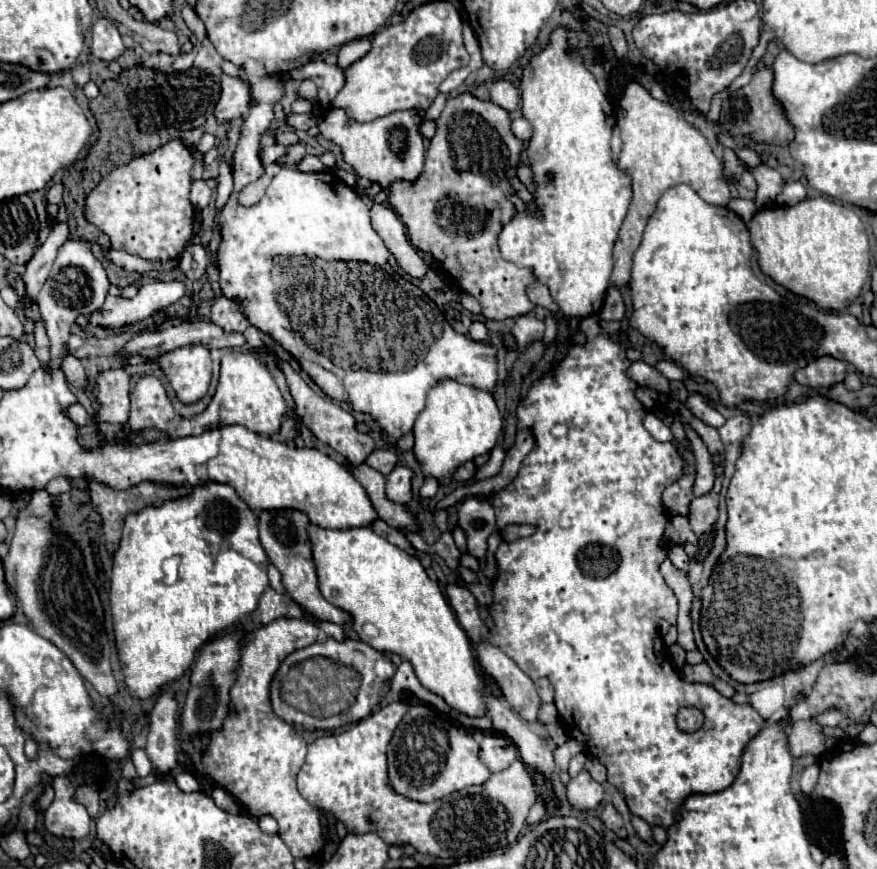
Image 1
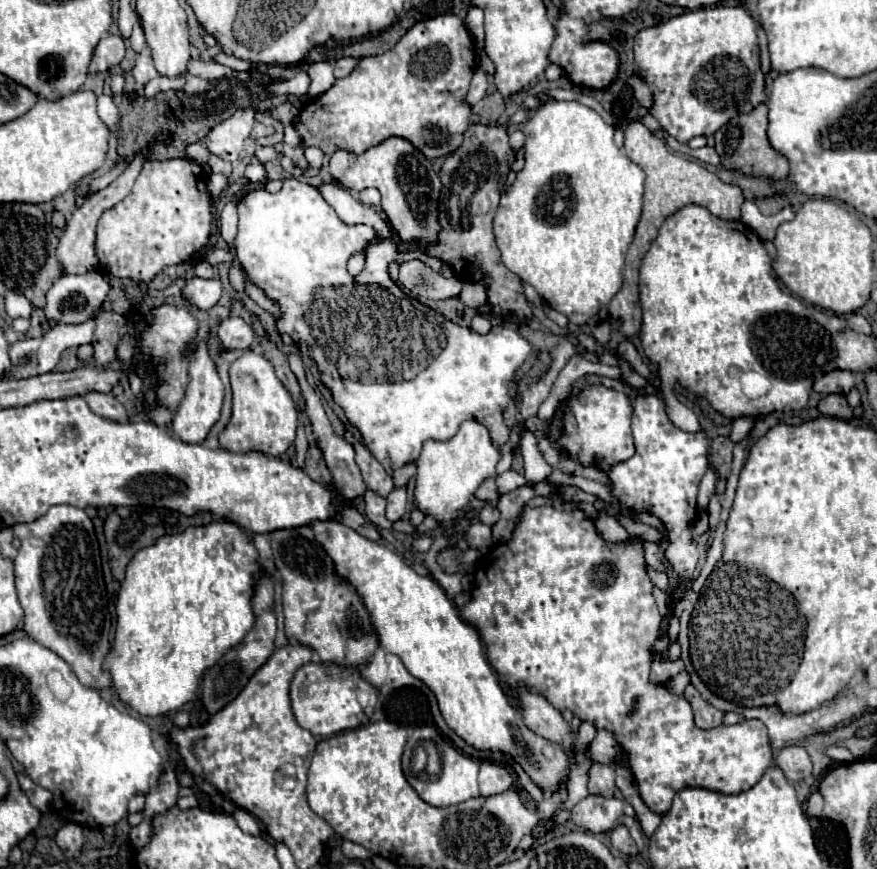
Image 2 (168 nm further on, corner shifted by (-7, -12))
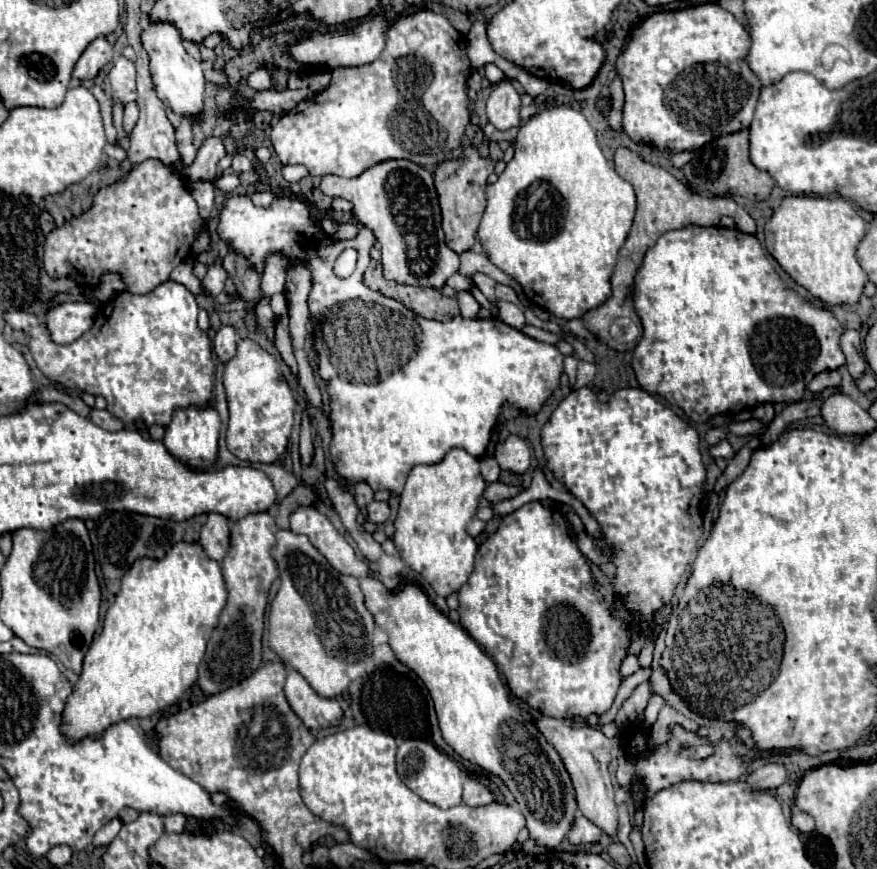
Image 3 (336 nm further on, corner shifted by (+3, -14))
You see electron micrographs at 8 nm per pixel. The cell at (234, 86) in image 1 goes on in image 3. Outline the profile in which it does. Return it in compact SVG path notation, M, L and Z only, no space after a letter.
M208 138L200 146L196 160L182 170L182 176L188 182L214 182L216 180L216 164L226 156L220 138Z

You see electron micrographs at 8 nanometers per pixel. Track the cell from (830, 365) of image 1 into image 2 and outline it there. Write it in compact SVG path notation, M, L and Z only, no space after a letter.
M834 370L814 382L818 394L848 394L854 388L854 374L846 370Z

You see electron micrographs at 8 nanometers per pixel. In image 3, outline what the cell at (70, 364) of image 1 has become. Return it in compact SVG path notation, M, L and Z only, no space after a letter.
M92 408L90 420L92 420L96 426L100 426L100 428L104 428L104 430L108 430L108 432L118 432L118 430L124 428L122 420L118 420L118 418L116 418L114 414L110 414L108 410L96 410L96 408Z

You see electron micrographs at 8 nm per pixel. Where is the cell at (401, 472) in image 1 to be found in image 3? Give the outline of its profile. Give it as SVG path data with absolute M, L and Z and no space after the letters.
M376 500L372 504L368 504L366 512L368 512L368 522L372 522L372 524L382 524L390 516L388 504L386 502L376 502Z

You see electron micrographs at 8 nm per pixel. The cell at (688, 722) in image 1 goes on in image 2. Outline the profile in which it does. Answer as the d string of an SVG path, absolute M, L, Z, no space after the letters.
M692 684L686 686L684 696L692 704L692 708L694 708L694 720L696 720L696 726L698 728L710 730L710 728L716 728L716 726L722 724L724 712L718 710L718 708L714 708L710 702L706 702Z

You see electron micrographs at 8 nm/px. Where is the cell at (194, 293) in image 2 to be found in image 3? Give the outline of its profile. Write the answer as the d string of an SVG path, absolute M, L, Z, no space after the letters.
M212 264L208 268L208 274L206 278L202 280L204 282L204 288L212 294L212 296L218 296L222 290L224 290L224 282L228 278L228 272L224 270L222 264Z

